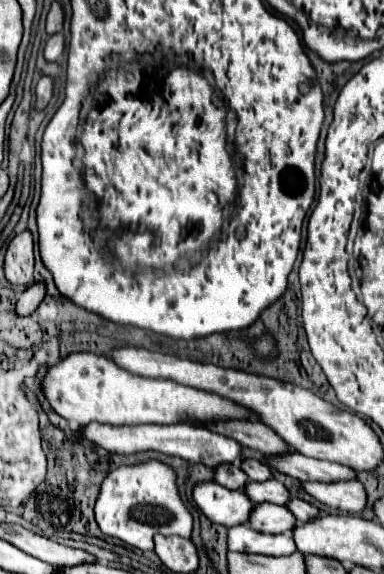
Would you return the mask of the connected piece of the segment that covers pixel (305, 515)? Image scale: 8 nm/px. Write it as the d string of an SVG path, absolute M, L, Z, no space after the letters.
M292 497L286 503L286 509L292 511L292 515L296 517L298 523L306 523L306 521L310 521L310 519L314 519L318 515L318 509L314 509L310 503L306 503L302 499L296 499L296 497Z

